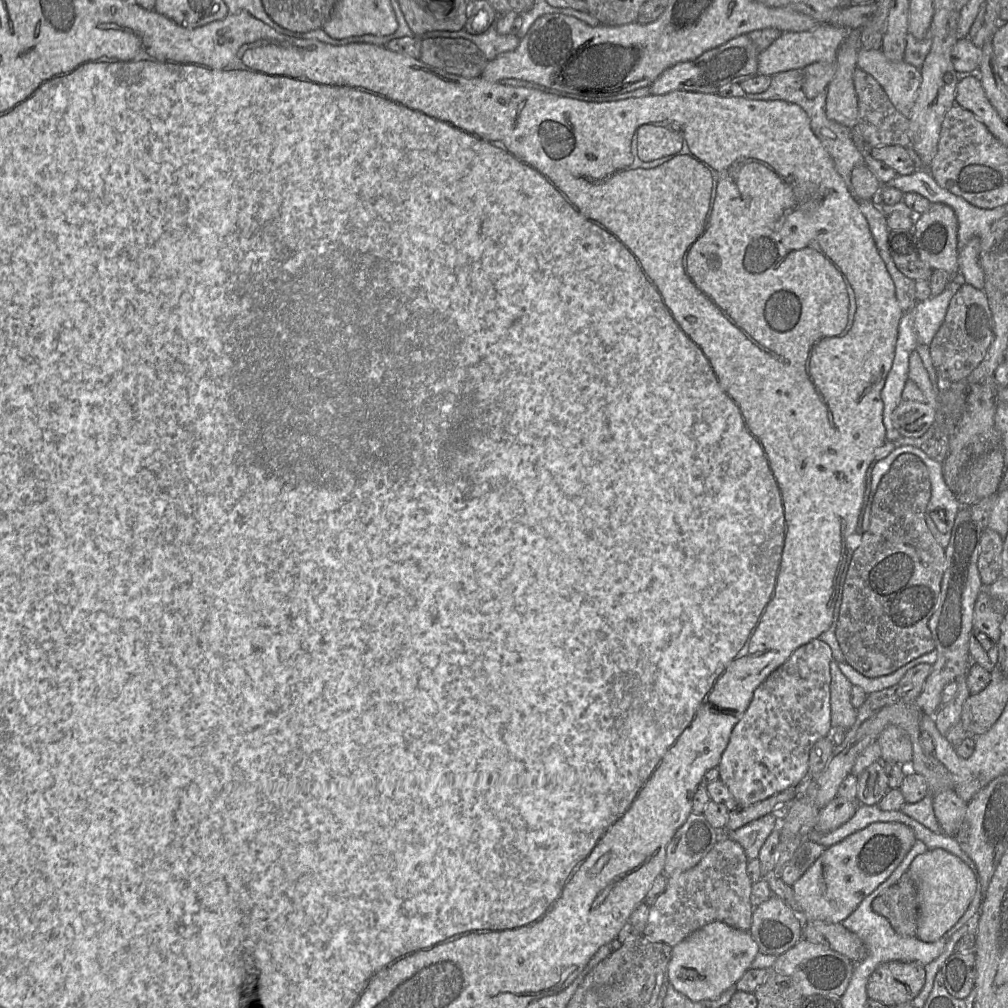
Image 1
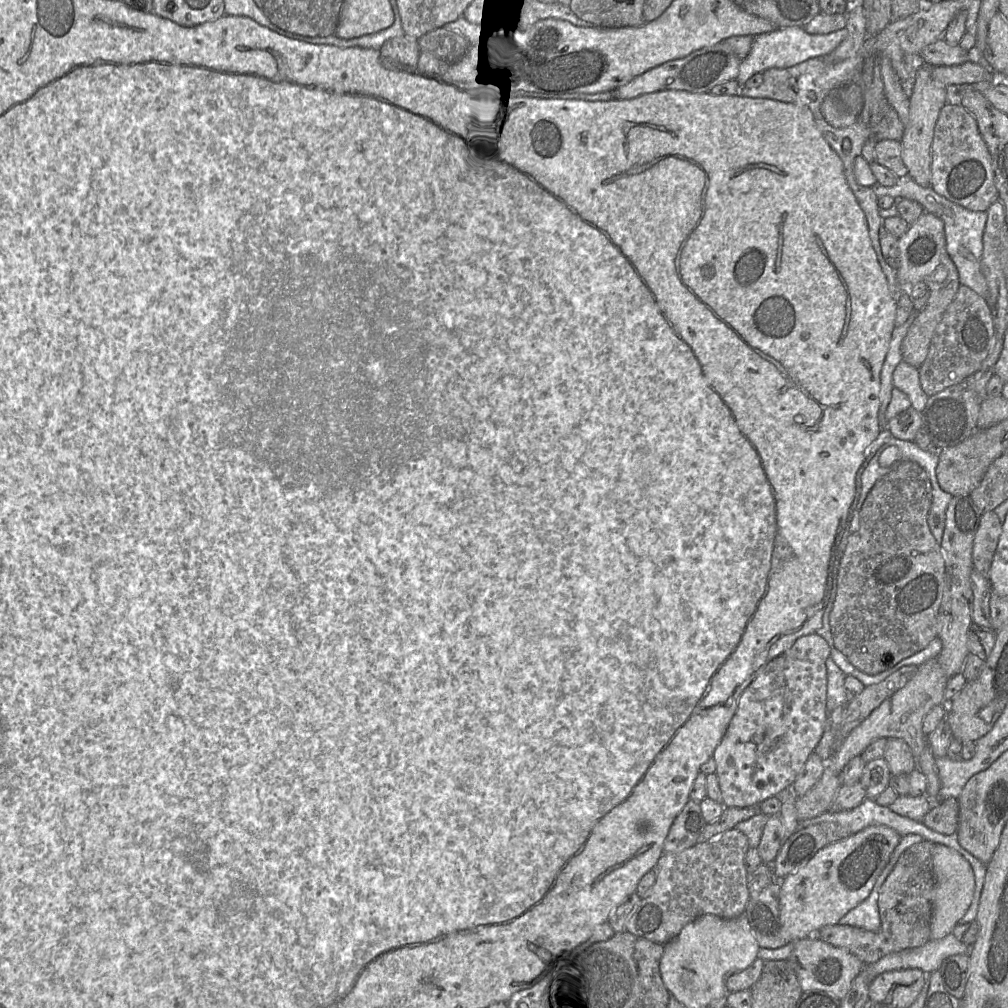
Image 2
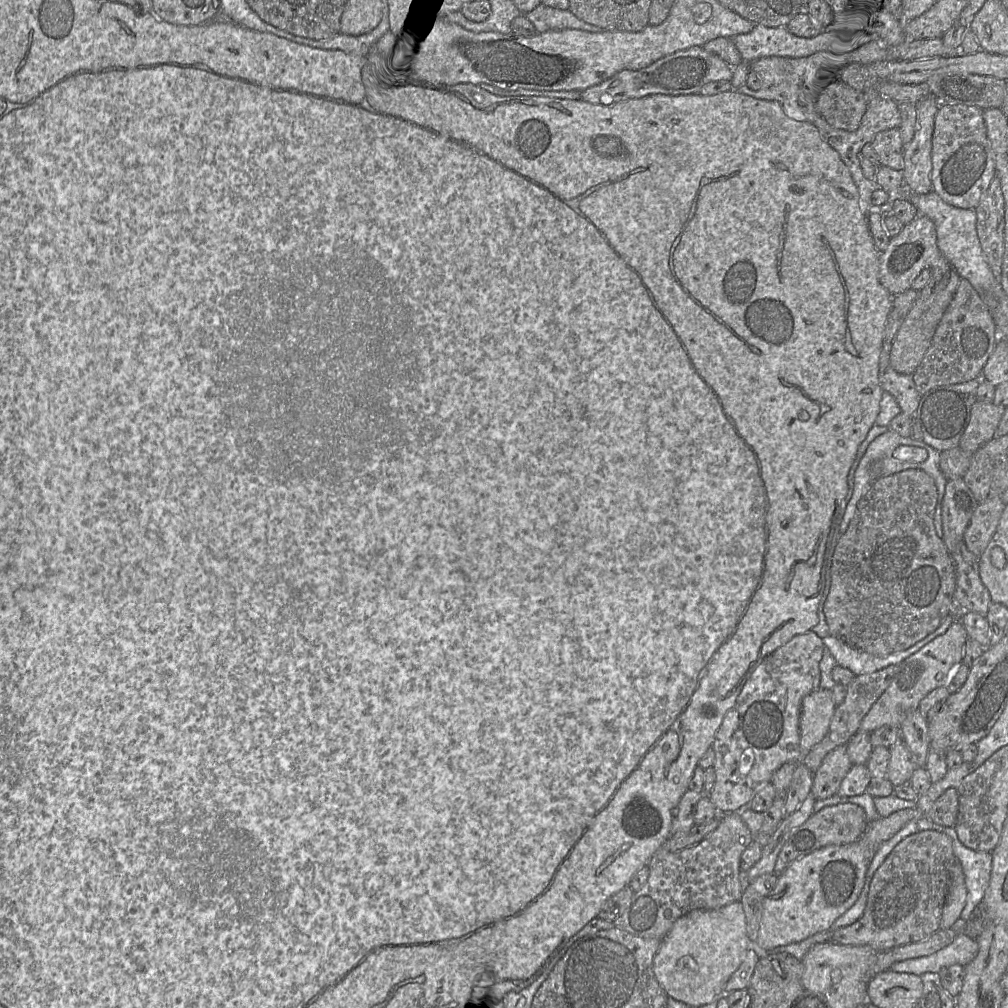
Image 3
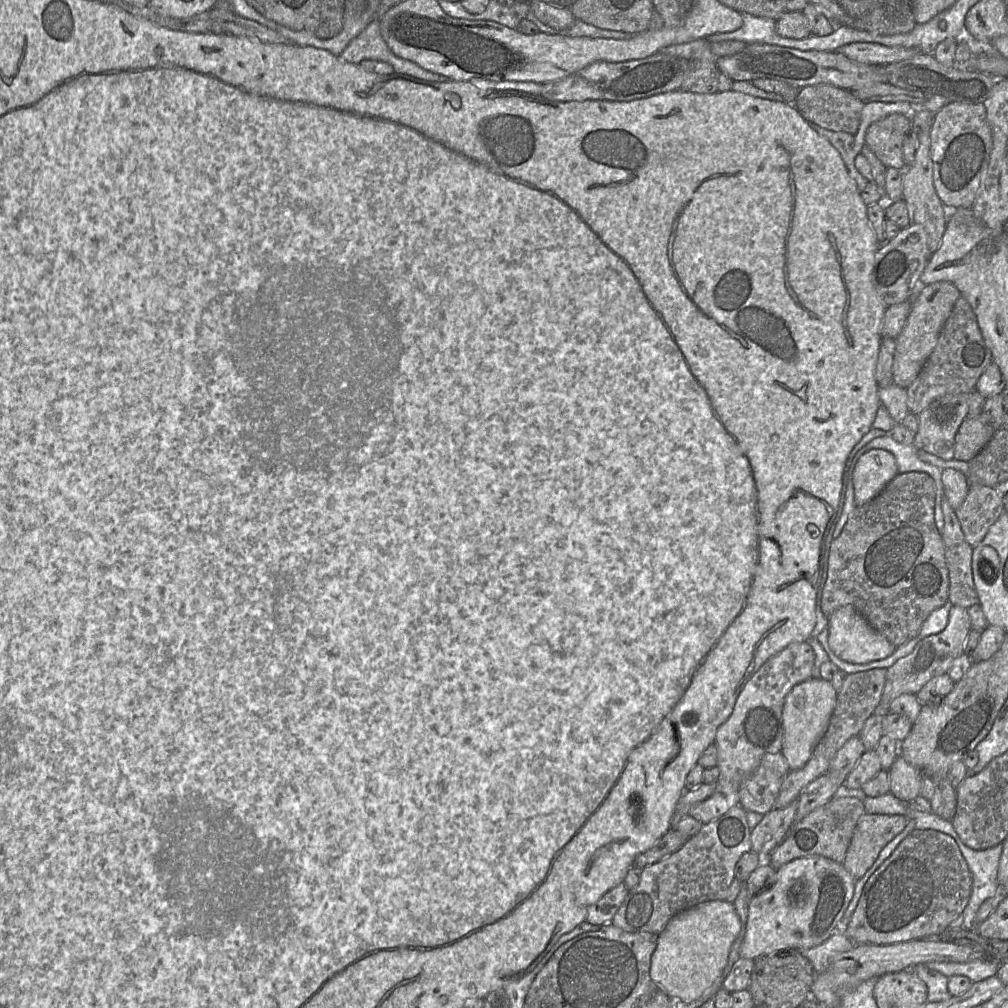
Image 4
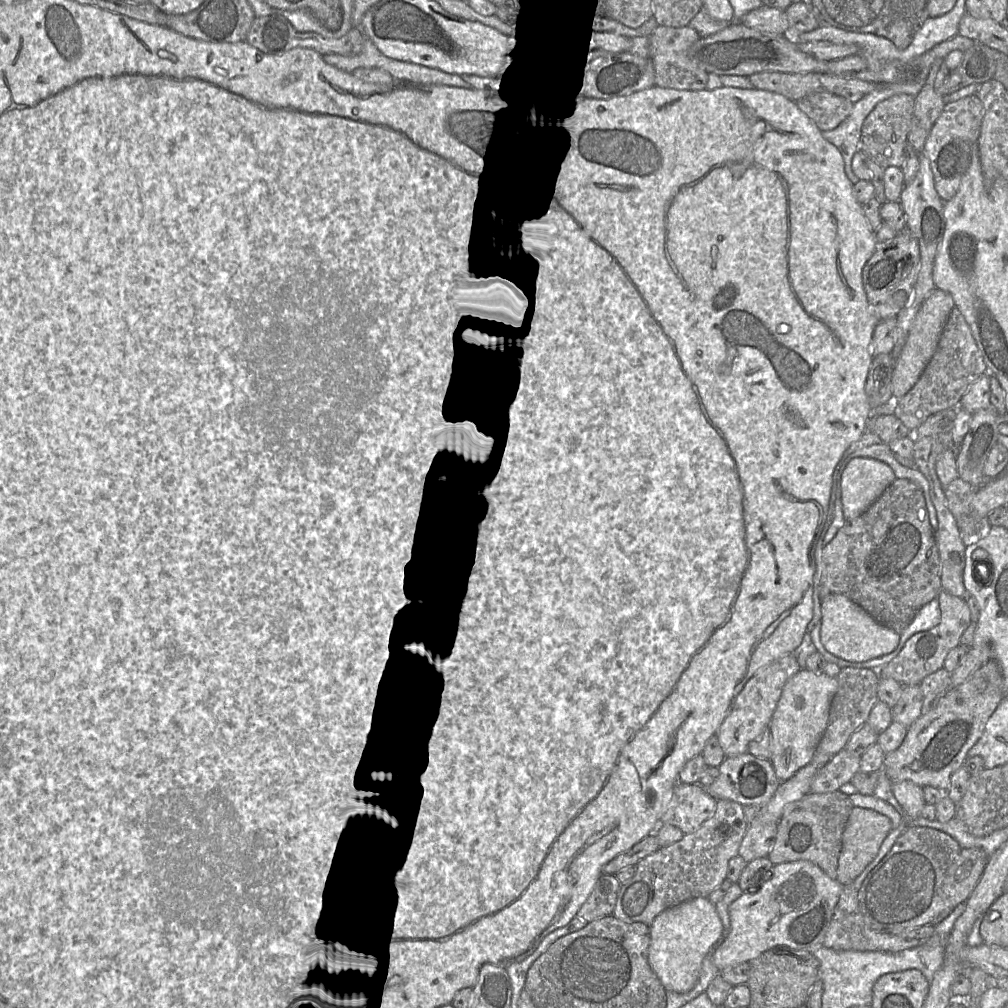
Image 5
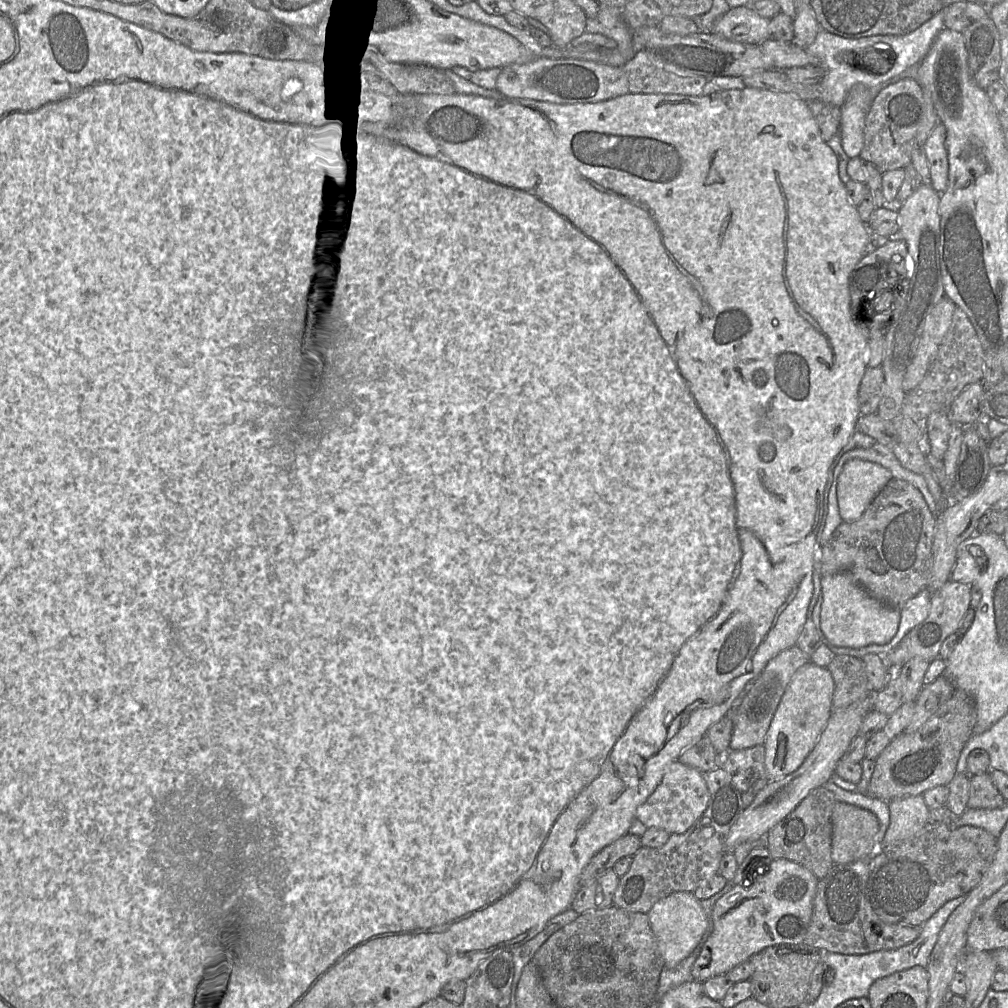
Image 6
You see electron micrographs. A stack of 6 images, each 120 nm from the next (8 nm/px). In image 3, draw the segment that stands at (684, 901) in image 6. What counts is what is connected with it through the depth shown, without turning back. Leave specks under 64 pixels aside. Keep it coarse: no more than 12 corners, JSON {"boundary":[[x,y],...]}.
{"boundary":[[739,901],[693,910],[654,974],[690,1007],[724,995],[751,945]]}

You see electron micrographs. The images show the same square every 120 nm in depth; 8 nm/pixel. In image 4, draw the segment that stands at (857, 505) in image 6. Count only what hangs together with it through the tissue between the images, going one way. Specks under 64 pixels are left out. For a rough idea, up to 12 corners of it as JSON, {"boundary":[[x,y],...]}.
{"boundary":[[872,449],[853,458],[855,503],[877,496],[898,474],[893,455]]}

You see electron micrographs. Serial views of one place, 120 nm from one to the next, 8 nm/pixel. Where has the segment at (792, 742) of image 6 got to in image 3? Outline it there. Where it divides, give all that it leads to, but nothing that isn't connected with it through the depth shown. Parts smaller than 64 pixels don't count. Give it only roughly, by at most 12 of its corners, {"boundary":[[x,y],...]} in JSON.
{"boundary":[[833,692],[802,699],[801,758],[826,735],[835,711]]}

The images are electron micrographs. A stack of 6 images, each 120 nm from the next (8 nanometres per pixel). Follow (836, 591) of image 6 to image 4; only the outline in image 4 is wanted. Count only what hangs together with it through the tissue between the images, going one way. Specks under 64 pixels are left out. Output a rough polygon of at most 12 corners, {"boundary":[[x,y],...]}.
{"boundary":[[852,606],[828,617],[841,660],[865,664],[897,647]]}

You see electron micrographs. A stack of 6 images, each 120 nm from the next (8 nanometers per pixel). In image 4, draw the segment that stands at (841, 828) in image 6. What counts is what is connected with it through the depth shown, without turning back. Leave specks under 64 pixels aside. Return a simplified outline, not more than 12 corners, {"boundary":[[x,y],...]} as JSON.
{"boundary":[[862,815],[842,862],[858,880],[906,826]]}

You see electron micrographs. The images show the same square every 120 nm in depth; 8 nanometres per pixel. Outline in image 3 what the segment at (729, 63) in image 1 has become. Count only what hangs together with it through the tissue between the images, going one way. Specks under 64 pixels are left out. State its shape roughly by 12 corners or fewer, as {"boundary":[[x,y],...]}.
{"boundary":[[701,46],[622,70],[581,91],[612,105],[650,95],[698,94],[734,68]]}

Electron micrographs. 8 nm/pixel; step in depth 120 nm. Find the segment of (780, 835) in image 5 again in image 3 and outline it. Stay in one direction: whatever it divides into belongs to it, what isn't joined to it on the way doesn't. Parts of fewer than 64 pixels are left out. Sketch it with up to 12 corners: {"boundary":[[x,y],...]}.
{"boundary":[[853,803],[828,806],[796,828],[773,869],[829,845],[861,838],[868,823]]}

